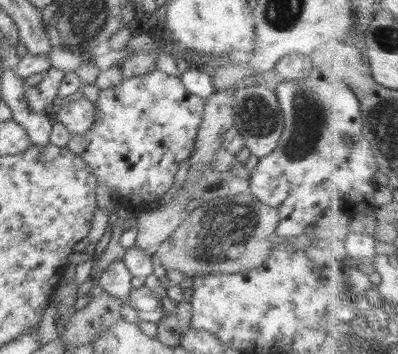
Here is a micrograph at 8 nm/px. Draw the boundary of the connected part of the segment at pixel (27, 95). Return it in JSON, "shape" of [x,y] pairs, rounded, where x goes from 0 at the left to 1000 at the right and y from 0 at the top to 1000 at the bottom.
{"shape":[[[126,189],[93,243],[63,246],[58,277],[73,299],[73,311],[98,316],[98,322],[116,319],[118,302],[128,302],[138,277],[146,274],[148,243],[158,229],[161,209],[153,198]]]}

